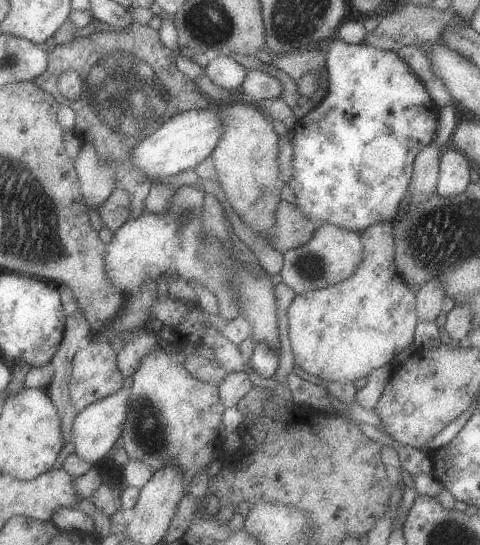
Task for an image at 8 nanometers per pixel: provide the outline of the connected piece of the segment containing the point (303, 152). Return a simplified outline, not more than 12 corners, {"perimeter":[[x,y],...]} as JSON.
{"perimeter":[[335,39],[296,121],[296,206],[390,221],[439,106],[394,51]]}

